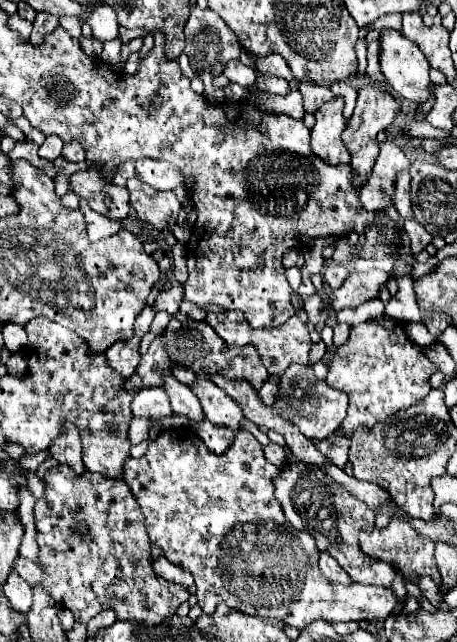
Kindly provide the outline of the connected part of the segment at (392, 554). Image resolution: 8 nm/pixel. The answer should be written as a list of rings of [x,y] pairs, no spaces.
[[[393,517],[391,523],[385,529],[373,529],[371,533],[361,533],[359,541],[361,541],[363,553],[399,567],[407,579],[417,581],[417,577],[431,577],[431,579],[439,581],[437,563],[435,563],[435,557],[433,557],[435,543],[425,541],[425,537],[417,537],[417,533],[413,533],[413,529],[407,521],[401,521],[399,517]]]

